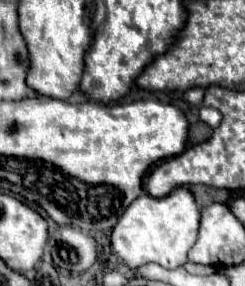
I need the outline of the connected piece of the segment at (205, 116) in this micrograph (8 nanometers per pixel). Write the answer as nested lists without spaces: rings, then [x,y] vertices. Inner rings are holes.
[[[203,106],[203,108],[199,110],[199,118],[201,118],[205,124],[209,124],[211,128],[217,128],[217,126],[221,124],[221,112],[215,110],[215,108]]]

